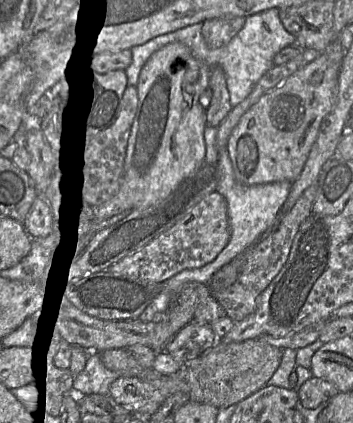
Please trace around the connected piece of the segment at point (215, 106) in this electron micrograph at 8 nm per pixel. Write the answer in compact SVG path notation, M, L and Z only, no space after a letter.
M221 67L212 69L209 87L212 90L212 97L206 109L206 123L207 127L218 128L233 108L230 103L225 73Z

